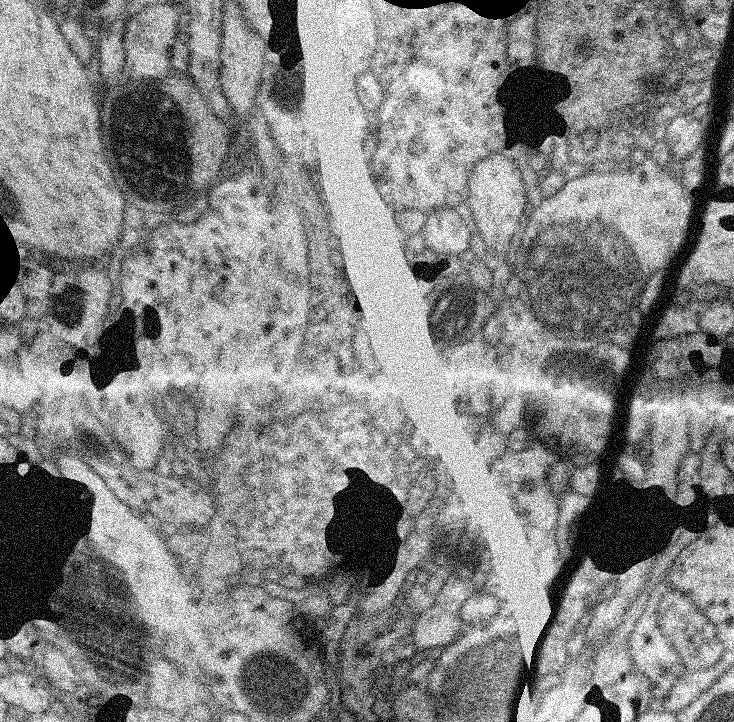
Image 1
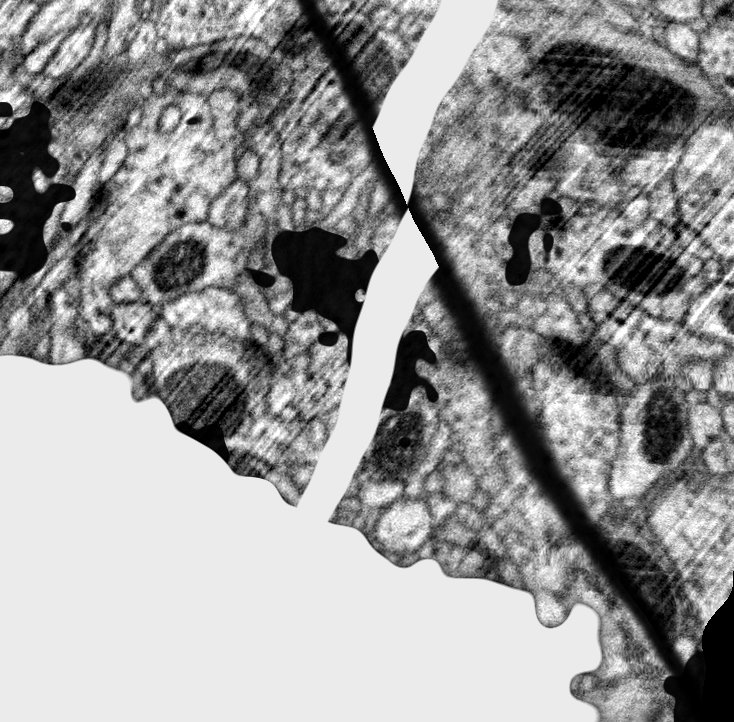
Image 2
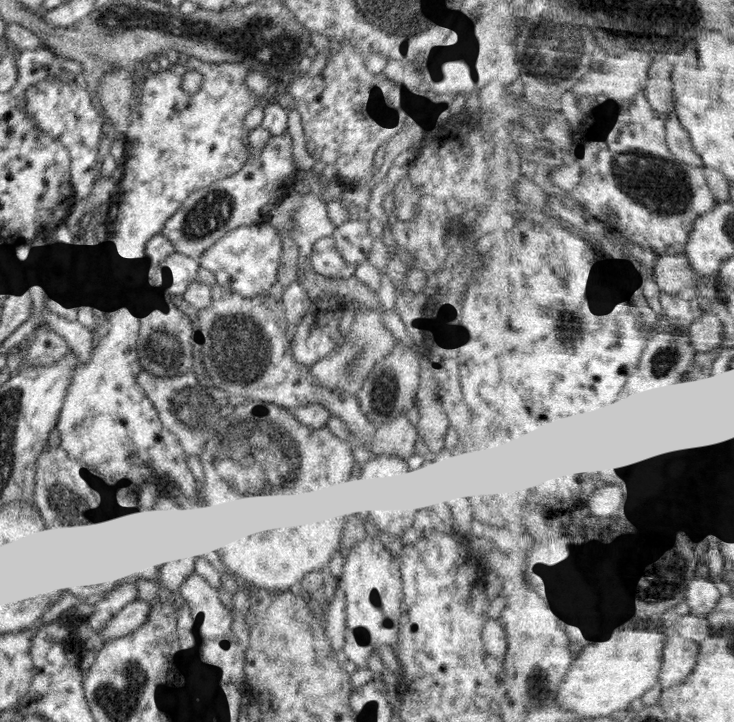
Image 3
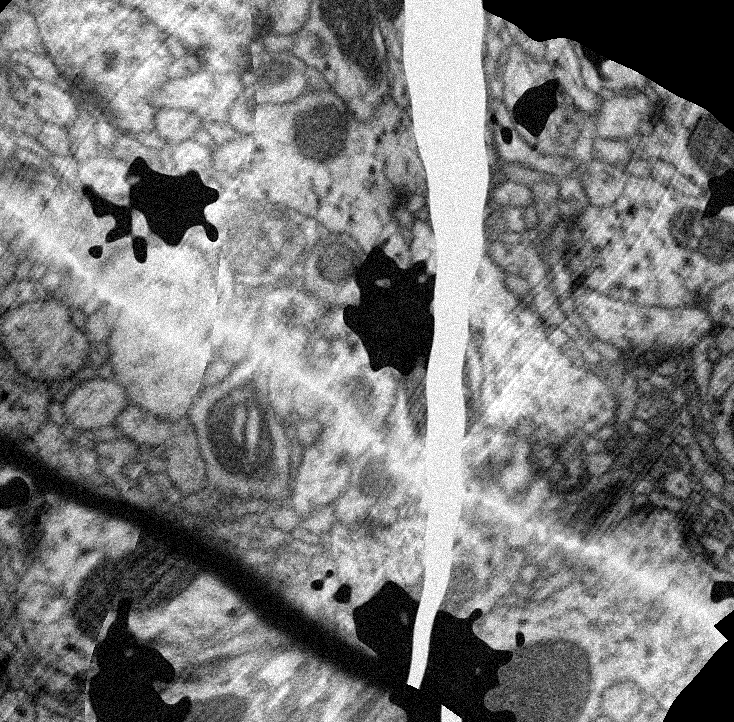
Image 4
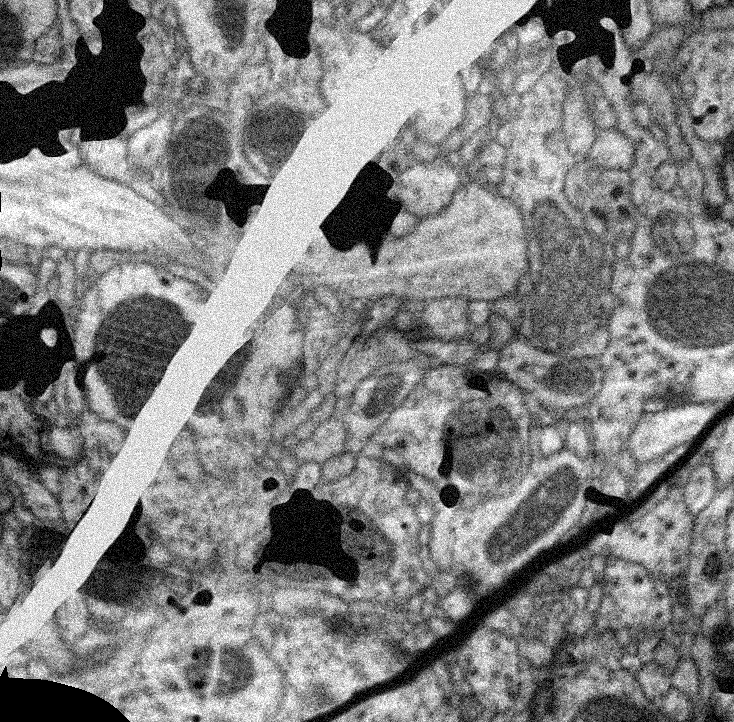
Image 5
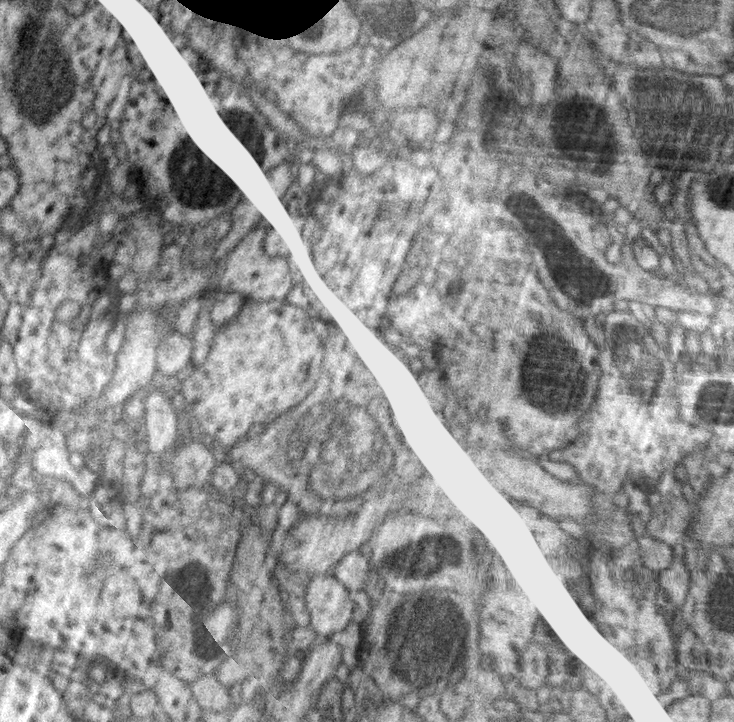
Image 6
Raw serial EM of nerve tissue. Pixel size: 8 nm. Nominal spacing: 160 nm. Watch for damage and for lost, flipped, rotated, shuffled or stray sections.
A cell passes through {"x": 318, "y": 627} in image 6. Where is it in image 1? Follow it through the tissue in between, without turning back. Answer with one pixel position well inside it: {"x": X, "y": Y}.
{"x": 446, "y": 233}

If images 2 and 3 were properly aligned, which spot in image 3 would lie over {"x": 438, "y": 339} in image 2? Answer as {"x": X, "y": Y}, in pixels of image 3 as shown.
{"x": 397, "y": 275}

